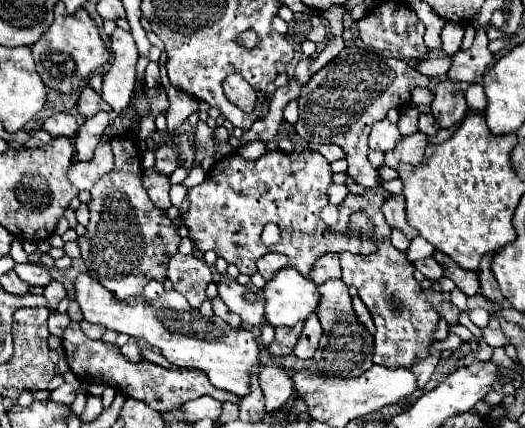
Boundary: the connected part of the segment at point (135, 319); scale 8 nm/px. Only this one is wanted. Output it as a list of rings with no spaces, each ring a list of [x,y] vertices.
[[[79,274],[75,280],[75,300],[79,302],[87,322],[101,324],[107,330],[123,332],[131,338],[143,338],[151,346],[159,348],[171,364],[207,374],[209,382],[219,390],[227,390],[235,396],[249,394],[249,368],[259,360],[259,344],[253,334],[243,328],[231,330],[229,324],[217,316],[201,316],[201,312],[191,308],[179,292],[163,292],[159,296],[159,308],[145,296],[143,302],[131,304],[127,300],[117,300],[89,274]]]

